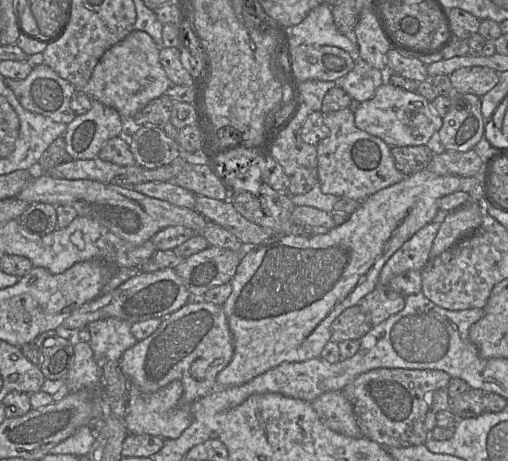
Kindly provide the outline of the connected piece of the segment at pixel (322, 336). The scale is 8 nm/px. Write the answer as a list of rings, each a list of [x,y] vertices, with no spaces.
[[[428,169],[422,170],[405,178],[389,187],[381,189],[362,201],[362,204],[349,216],[349,219],[339,226],[335,226],[327,233],[315,235],[283,235],[271,236],[259,245],[243,244],[248,251],[241,259],[236,273],[231,280],[232,291],[225,303],[223,310],[233,337],[234,353],[230,363],[217,375],[218,387],[236,386],[252,380],[254,377],[278,366],[283,362],[301,362],[320,357],[324,346],[331,340],[331,325],[333,321],[347,308],[358,305],[361,299],[373,291],[379,284],[379,275],[389,258],[418,230],[432,222],[439,207],[438,201],[445,195],[458,190],[469,194],[479,194],[481,173],[474,177],[462,177],[456,175],[438,175]]]

